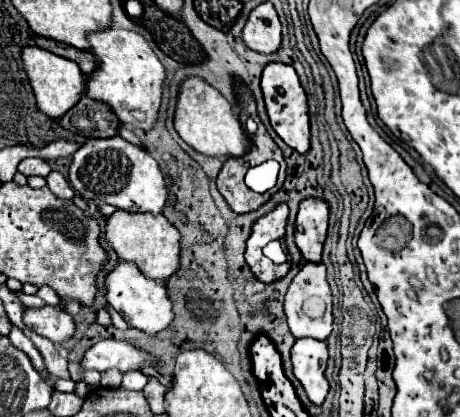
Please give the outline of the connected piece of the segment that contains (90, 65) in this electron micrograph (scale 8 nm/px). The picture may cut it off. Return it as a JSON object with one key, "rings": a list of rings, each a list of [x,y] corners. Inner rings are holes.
{"rings":[[[33,37],[33,39],[35,39],[35,43],[37,43],[37,47],[47,49],[47,51],[59,55],[59,57],[65,57],[65,59],[75,61],[75,63],[81,67],[81,71],[85,71],[85,75],[91,75],[91,73],[99,67],[99,59],[97,59],[95,55],[91,55],[89,51],[81,51],[81,49],[71,47],[71,45],[67,45],[67,43],[63,45],[63,43],[59,43],[59,41],[43,39],[43,37]]]}

